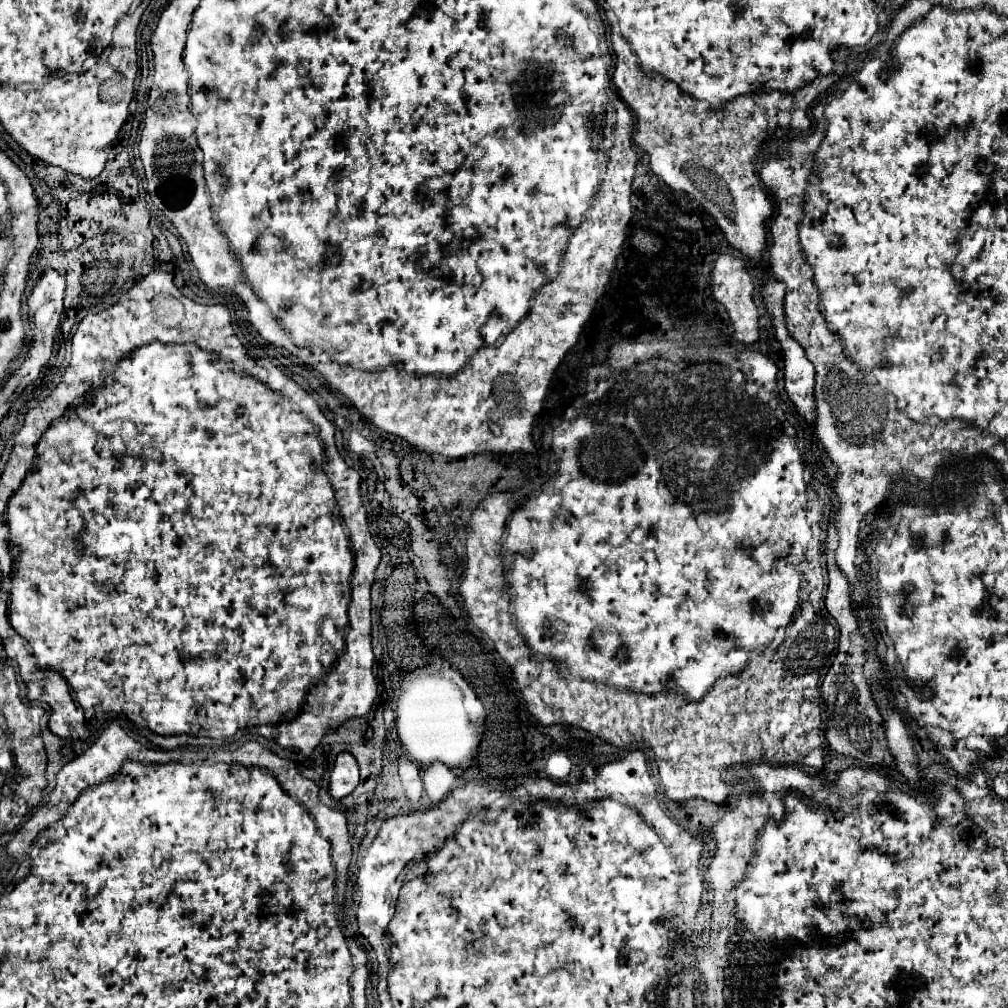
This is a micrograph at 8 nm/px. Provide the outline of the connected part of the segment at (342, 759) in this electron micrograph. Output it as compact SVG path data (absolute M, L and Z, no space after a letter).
M342 752L336 758L334 770L330 774L328 792L332 798L344 798L358 786L358 764L350 752Z

